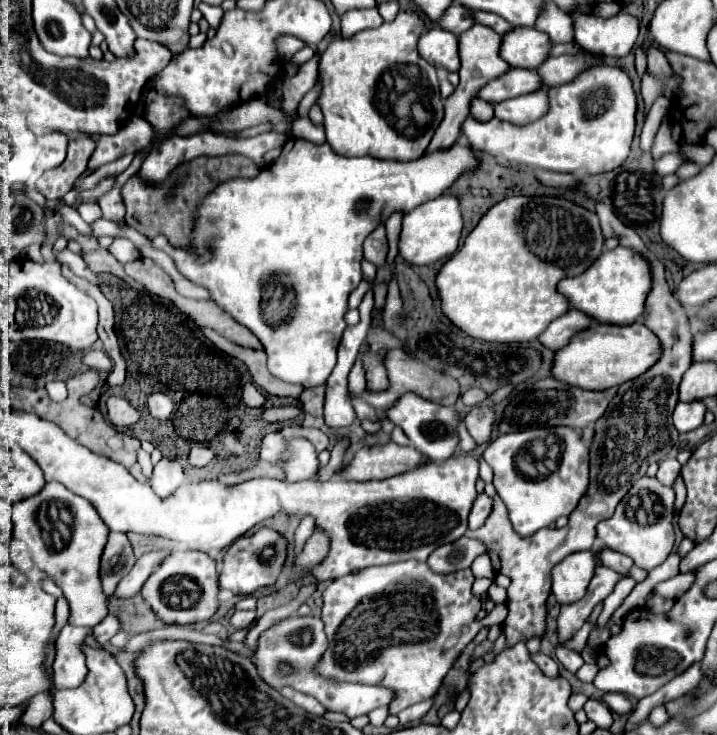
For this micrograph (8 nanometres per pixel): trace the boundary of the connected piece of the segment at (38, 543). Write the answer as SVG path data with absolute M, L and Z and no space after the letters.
M46 482L44 488L38 494L34 494L32 498L24 498L24 500L12 504L12 512L14 512L14 524L16 524L14 536L28 544L28 548L32 550L34 564L40 570L44 570L62 588L64 596L68 598L70 624L86 626L92 630L108 614L108 596L102 592L102 582L100 582L100 556L102 556L104 544L108 540L108 526L104 524L104 520L100 520L96 508L92 508L92 504L88 500L84 500L82 496L72 494L64 484Z

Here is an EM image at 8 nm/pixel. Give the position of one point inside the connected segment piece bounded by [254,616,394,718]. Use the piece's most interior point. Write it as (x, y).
(300, 642)

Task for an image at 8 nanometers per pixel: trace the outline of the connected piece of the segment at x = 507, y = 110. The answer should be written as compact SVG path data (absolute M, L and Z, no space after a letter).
M538 90L526 96L518 96L512 100L504 100L494 104L494 115L516 126L530 124L548 112L548 94L546 90Z

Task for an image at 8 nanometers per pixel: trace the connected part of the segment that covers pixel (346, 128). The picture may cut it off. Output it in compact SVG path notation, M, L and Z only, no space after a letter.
M404 10L394 22L384 22L376 30L362 30L350 38L338 38L324 50L318 66L322 83L318 104L324 112L326 140L334 152L344 156L376 156L382 160L412 160L426 152L438 122L444 118L444 104L436 68L422 60L416 48L424 28L426 22L416 10Z

